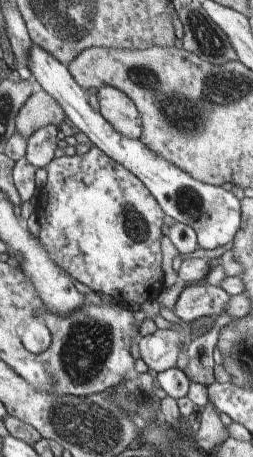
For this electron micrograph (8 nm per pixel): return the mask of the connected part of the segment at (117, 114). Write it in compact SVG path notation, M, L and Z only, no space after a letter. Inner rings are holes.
M105 85L95 91L100 101L100 114L112 128L126 138L140 139L143 132L142 118L134 102L118 88Z

